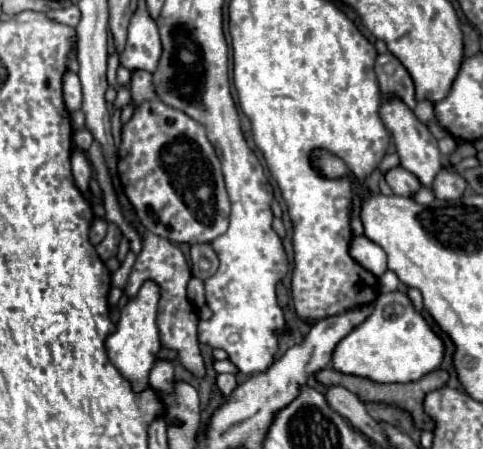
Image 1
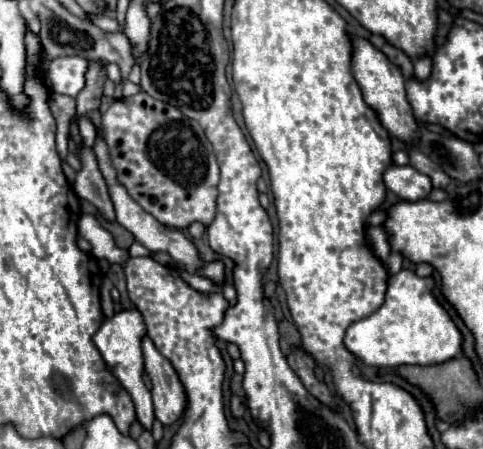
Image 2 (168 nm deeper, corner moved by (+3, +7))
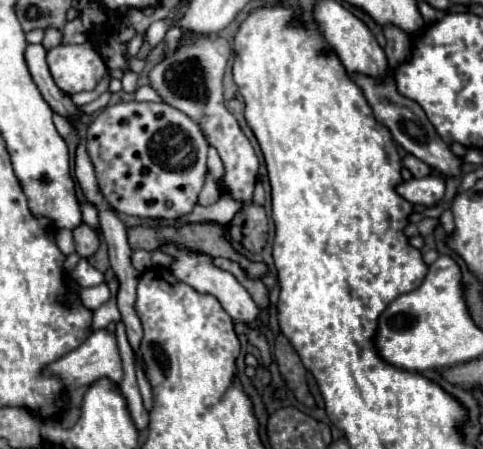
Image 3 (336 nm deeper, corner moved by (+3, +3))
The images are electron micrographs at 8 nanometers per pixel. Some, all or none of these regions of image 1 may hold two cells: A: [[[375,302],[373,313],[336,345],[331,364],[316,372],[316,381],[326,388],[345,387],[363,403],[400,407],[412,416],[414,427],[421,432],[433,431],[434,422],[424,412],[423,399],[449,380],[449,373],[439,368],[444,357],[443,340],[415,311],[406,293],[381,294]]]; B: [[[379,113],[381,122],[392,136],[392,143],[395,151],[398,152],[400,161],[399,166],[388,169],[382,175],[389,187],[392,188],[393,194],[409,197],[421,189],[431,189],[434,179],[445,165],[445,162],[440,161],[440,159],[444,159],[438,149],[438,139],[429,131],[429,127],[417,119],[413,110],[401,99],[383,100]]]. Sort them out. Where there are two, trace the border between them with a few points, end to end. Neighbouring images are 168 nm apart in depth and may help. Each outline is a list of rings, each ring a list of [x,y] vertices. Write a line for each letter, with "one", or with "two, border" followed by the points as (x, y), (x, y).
A: two, border (329, 365), (341, 372), (359, 375), (378, 383), (408, 382), (438, 368)
B: two, border (399, 166), (408, 170), (417, 179), (422, 188)

